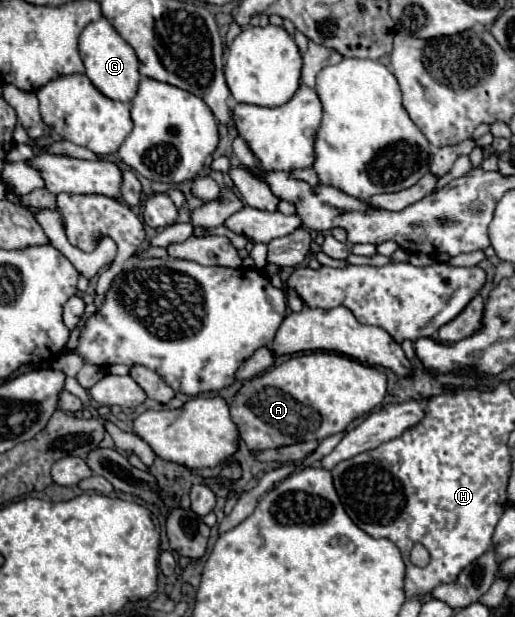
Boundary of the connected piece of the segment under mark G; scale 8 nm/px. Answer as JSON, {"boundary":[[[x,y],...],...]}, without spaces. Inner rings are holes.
{"boundary":[[[107,18],[91,22],[79,36],[79,52],[85,64],[85,74],[93,82],[93,86],[103,92],[111,100],[131,102],[137,94],[139,86],[139,60],[135,50],[113,30]]]}

